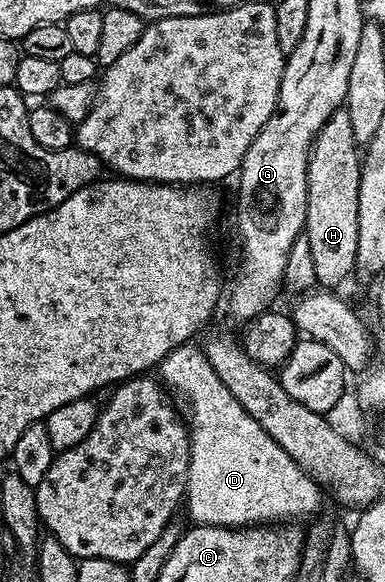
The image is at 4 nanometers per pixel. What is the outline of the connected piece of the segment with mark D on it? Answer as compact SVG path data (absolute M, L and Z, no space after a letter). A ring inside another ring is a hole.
M190 342L173 349L159 362L157 375L163 386L170 389L181 404L191 436L185 511L187 507L192 524L200 527L279 525L284 521L303 521L299 519L318 509L320 484L306 475L297 461L293 461L293 457L289 457L289 453L285 453L285 449L281 449L281 445L277 445L277 441L273 441L273 437L269 437L269 433L265 433L265 429L261 429L261 425L253 421L249 413L245 413L237 397L225 389L221 377L217 377L213 365L209 365L202 346Z

